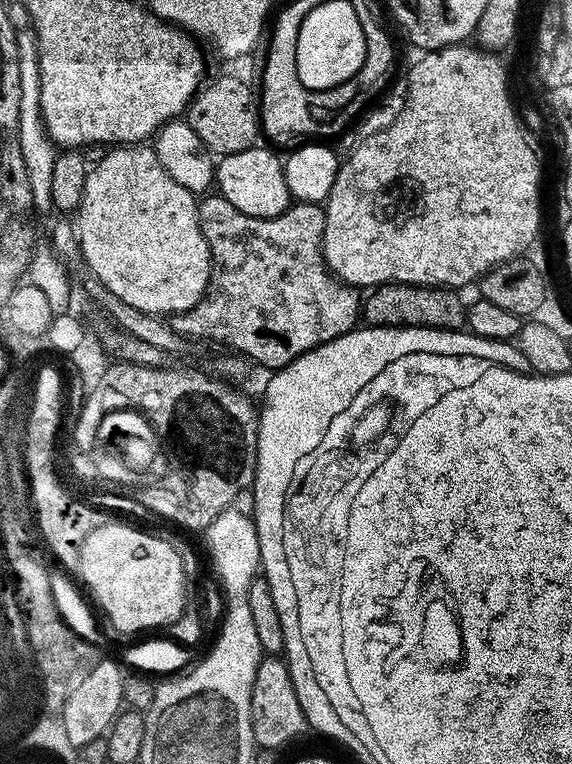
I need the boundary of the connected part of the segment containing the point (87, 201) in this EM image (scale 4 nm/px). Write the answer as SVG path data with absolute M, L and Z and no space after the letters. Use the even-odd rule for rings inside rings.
M116 146L108 152L95 165L91 165L88 177L86 178L86 186L82 194L82 202L78 209L78 235L81 244L82 254L85 255L91 269L97 274L105 289L112 291L115 299L122 299L127 306L134 306L141 312L148 312L157 318L163 317L163 312L170 314L185 313L189 309L199 304L201 296L204 295L205 288L208 285L208 276L214 271L214 259L211 256L211 250L208 249L206 238L203 236L203 230L200 228L200 212L196 208L197 197L190 190L186 190L186 186L178 186L178 182L174 182L174 178L170 178L170 174L166 174L166 170L162 166L162 162L158 162L155 151L148 146Z

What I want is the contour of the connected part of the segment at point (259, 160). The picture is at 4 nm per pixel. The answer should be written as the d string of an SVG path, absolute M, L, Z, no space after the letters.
M253 146L223 157L217 163L214 184L219 195L242 214L256 219L273 219L290 207L290 193L284 173L284 160L276 157L270 149L260 147Z

